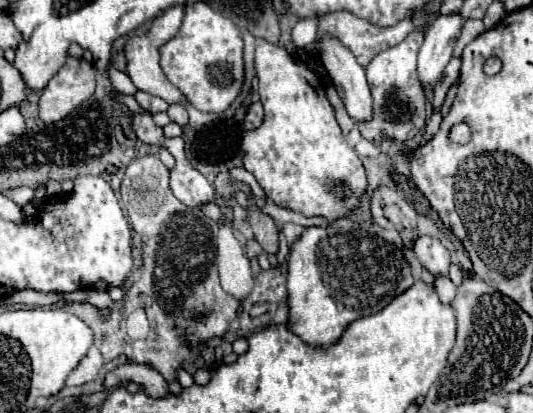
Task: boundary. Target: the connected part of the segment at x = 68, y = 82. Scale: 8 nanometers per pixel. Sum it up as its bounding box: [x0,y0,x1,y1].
[39,56,95,124]

